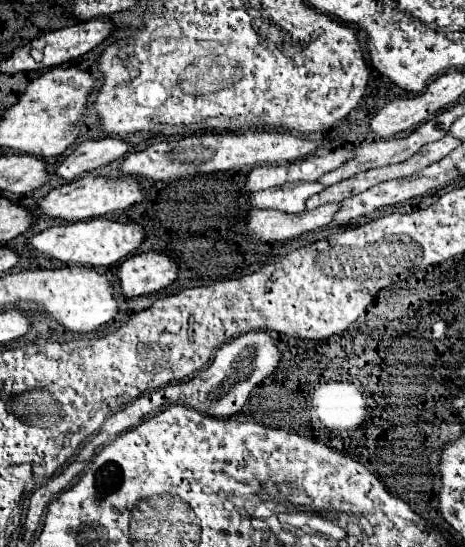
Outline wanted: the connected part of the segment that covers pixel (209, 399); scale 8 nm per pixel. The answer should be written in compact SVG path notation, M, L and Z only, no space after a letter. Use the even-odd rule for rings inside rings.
M245 333L237 339L233 339L231 343L225 343L215 353L213 363L207 369L199 371L193 379L181 381L177 385L167 385L163 389L157 389L155 393L139 397L135 403L127 405L123 411L109 417L103 425L103 431L111 437L117 437L117 435L125 433L127 429L139 425L143 417L157 413L169 405L187 405L187 407L197 409L209 417L227 419L227 417L235 415L245 405L251 389L257 383L261 383L277 367L279 359L281 359L281 351L277 349L275 339L269 333ZM135 413L139 419L135 417Z

